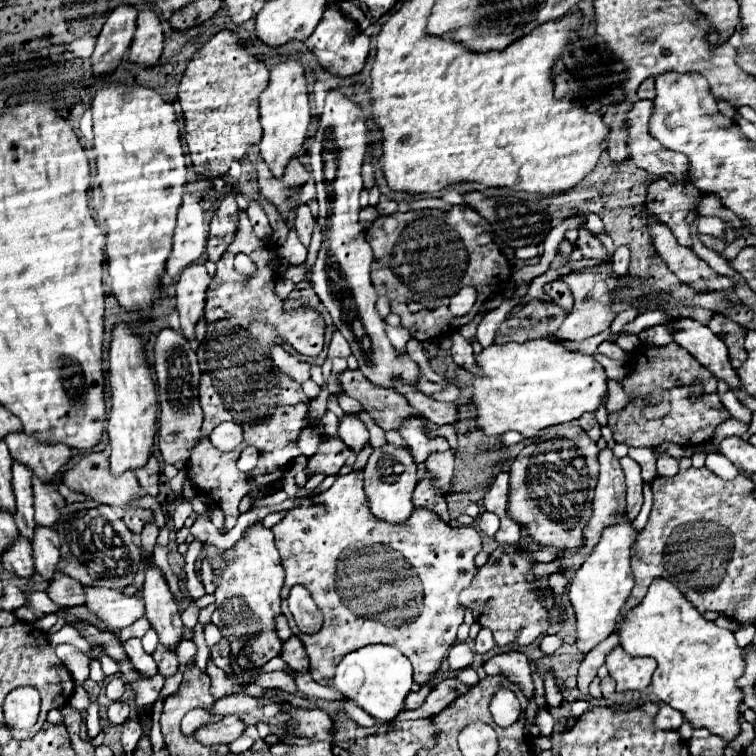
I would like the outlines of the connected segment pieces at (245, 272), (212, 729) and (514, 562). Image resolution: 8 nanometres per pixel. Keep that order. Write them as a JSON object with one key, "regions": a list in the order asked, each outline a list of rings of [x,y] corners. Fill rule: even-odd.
{"regions":[[[[242,252],[234,258],[234,268],[236,268],[238,274],[242,274],[242,276],[246,276],[246,278],[256,274],[256,264],[254,264],[246,254],[242,254]]],[[[225,716],[218,722],[204,724],[200,726],[194,736],[196,740],[200,740],[200,744],[204,746],[212,746],[212,744],[230,744],[242,736],[247,726],[243,724],[239,716]]],[[[498,546],[490,554],[488,562],[476,570],[472,584],[460,596],[460,604],[464,608],[470,606],[476,622],[490,628],[496,644],[500,646],[510,642],[528,646],[536,640],[536,636],[544,634],[550,624],[546,604],[538,596],[540,584],[530,572],[534,560],[520,556],[518,550],[520,546]]]]}

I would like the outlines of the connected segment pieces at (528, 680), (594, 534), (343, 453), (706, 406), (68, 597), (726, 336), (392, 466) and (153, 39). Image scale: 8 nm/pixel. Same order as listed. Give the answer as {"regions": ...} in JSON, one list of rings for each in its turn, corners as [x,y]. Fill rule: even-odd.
{"regions":[[[[502,652],[492,656],[490,660],[486,660],[484,664],[486,674],[502,674],[506,676],[510,682],[518,684],[518,688],[526,694],[528,700],[532,700],[534,696],[534,684],[532,684],[532,676],[530,676],[530,666],[528,666],[528,658],[524,652]]],[[[606,446],[600,450],[600,476],[596,484],[596,496],[594,496],[594,514],[584,530],[586,546],[594,548],[600,540],[602,530],[608,524],[614,524],[616,518],[612,514],[622,514],[626,510],[626,486],[624,486],[624,472],[620,468],[620,460],[612,454],[612,450]]],[[[330,440],[324,444],[330,444],[330,446],[328,448],[324,446],[320,450],[320,454],[316,452],[310,458],[308,468],[316,468],[322,474],[336,474],[340,470],[340,466],[344,466],[344,462],[346,462],[348,454],[352,454],[352,450],[342,440]]],[[[676,342],[634,352],[630,370],[620,384],[630,400],[620,412],[608,414],[608,426],[614,432],[614,440],[628,446],[654,448],[662,442],[702,444],[712,438],[712,432],[720,422],[730,418],[716,394],[716,378]],[[640,404],[646,406],[640,408]]],[[[56,572],[56,576],[52,576],[52,584],[48,584],[48,596],[60,608],[72,608],[84,604],[82,584],[62,572]]],[[[714,314],[712,320],[708,322],[708,328],[712,328],[712,332],[716,332],[716,336],[720,336],[726,342],[730,360],[732,360],[734,368],[738,368],[746,360],[746,350],[744,350],[746,330],[744,330],[744,326],[732,322],[730,318],[726,318],[722,314]]],[[[374,448],[362,472],[364,472],[364,490],[370,500],[372,514],[394,524],[404,522],[414,508],[412,492],[418,482],[418,470],[412,452],[408,448],[396,448],[394,452],[384,454],[384,448]]],[[[144,8],[138,14],[138,28],[130,46],[128,60],[144,66],[154,66],[162,54],[162,24],[154,8]]]]}

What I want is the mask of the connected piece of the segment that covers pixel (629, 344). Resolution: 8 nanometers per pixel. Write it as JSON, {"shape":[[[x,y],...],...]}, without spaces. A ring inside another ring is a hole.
{"shape":[[[620,334],[618,340],[616,340],[616,344],[618,344],[622,350],[632,352],[636,346],[640,346],[640,338],[638,338],[636,334]]]}

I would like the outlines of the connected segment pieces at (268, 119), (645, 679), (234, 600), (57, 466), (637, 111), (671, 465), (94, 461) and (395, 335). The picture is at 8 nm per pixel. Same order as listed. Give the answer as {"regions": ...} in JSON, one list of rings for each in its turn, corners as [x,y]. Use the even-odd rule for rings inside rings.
{"regions":[[[[286,58],[284,62],[272,68],[270,84],[260,94],[260,122],[264,128],[264,136],[258,144],[258,150],[274,176],[282,176],[286,162],[292,156],[298,156],[308,132],[310,118],[312,114],[310,114],[310,98],[308,98],[304,66],[298,58]]],[[[616,646],[606,658],[606,668],[610,676],[616,680],[618,692],[644,692],[650,684],[656,660],[634,658],[626,654],[620,646]]],[[[260,520],[246,528],[240,542],[224,552],[204,544],[201,550],[206,552],[214,572],[220,572],[216,578],[216,610],[212,614],[212,624],[216,624],[224,638],[230,640],[232,654],[236,656],[242,646],[252,646],[254,666],[266,664],[270,658],[280,654],[282,642],[274,630],[274,616],[280,614],[280,590],[284,584],[284,570],[280,564],[280,554],[274,546],[272,530],[266,528]]],[[[12,432],[12,436],[6,436],[4,440],[12,458],[26,464],[44,482],[52,482],[72,456],[72,450],[66,444],[40,442],[38,436],[26,432]]],[[[636,100],[634,108],[628,114],[630,158],[634,158],[638,168],[644,168],[646,172],[654,176],[672,174],[676,180],[686,180],[688,178],[688,156],[666,150],[648,132],[652,108],[654,108],[652,100]]],[[[668,452],[658,454],[658,474],[660,476],[672,476],[678,472],[678,462],[676,458],[668,456]]],[[[86,452],[78,460],[78,464],[62,474],[62,482],[76,492],[82,492],[90,496],[98,504],[112,504],[112,506],[126,506],[134,496],[140,496],[142,488],[134,476],[134,471],[124,472],[124,476],[112,476],[110,464],[108,464],[108,454],[106,452]]],[[[401,324],[398,326],[386,326],[386,333],[391,343],[398,352],[405,352],[407,342],[412,338],[410,332]]]]}

